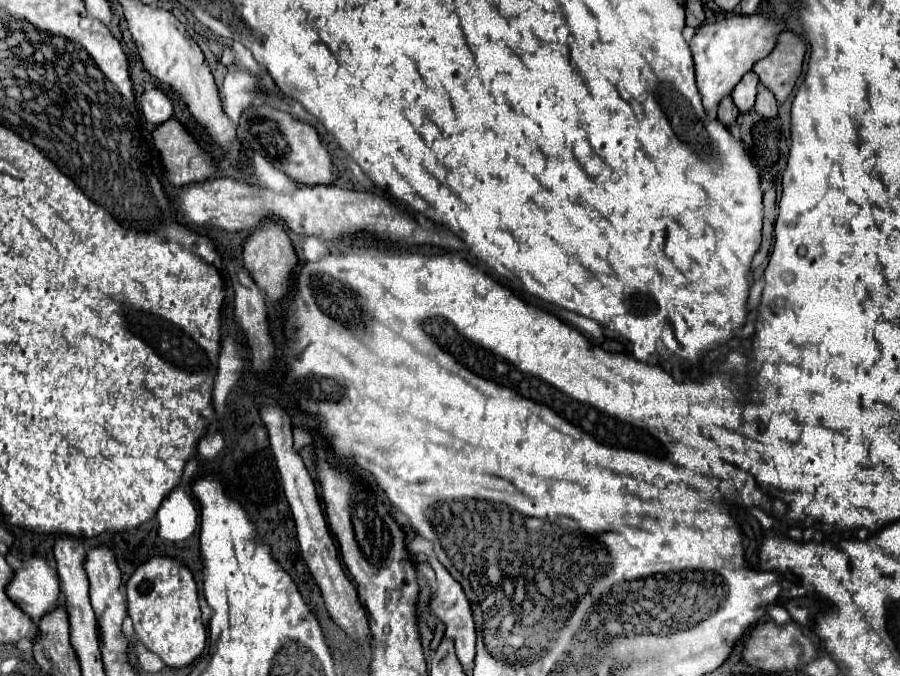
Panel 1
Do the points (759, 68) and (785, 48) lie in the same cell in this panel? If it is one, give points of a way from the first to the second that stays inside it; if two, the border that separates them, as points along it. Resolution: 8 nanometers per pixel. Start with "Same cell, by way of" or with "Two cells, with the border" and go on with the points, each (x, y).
Same cell, by way of (776, 65)

